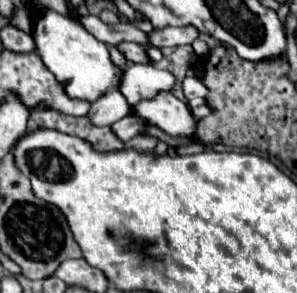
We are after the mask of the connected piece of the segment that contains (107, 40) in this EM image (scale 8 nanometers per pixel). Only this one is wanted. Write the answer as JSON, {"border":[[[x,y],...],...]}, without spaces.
{"border":[[[82,16],[80,18],[82,26],[100,42],[112,46],[112,44],[120,44],[120,42],[136,42],[136,44],[146,44],[146,32],[138,30],[132,22],[126,24],[104,24],[98,16]]]}

